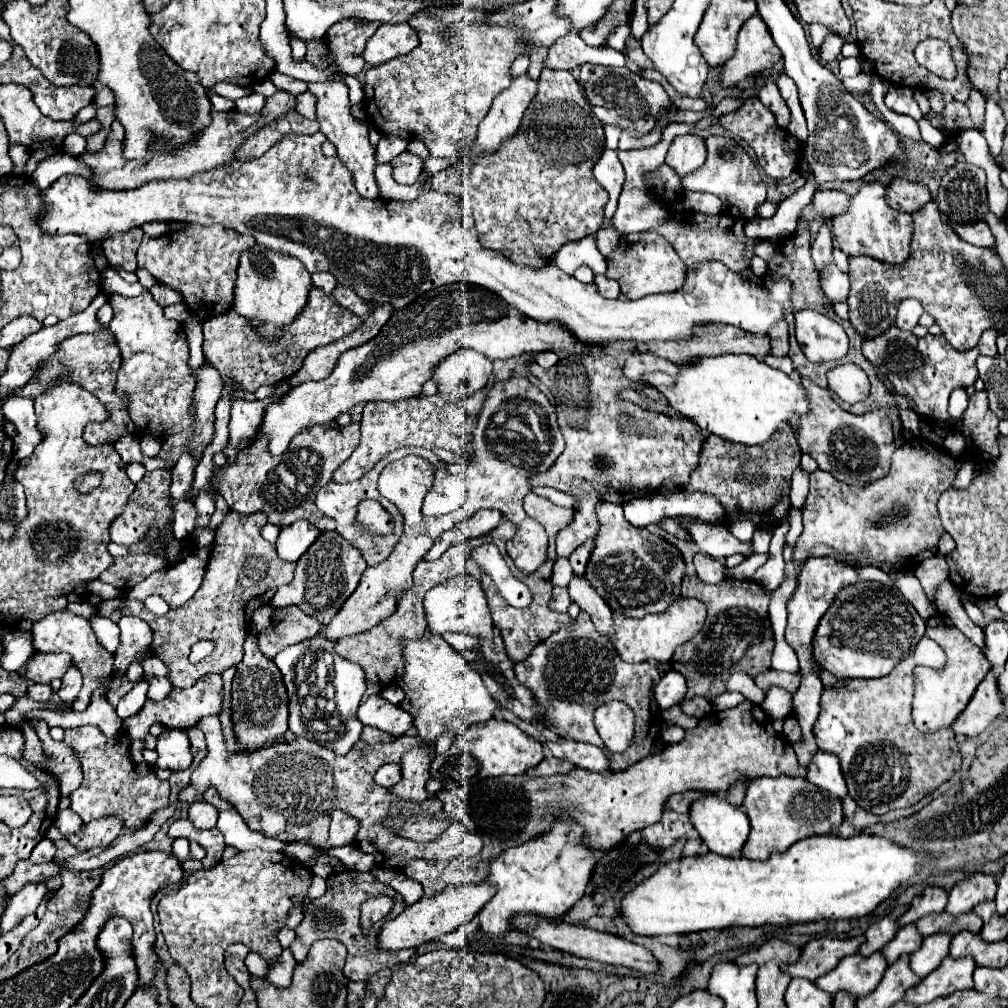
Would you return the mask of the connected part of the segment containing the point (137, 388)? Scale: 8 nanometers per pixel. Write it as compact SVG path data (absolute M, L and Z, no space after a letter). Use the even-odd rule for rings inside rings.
M142 292L136 298L110 294L108 302L114 308L110 332L116 338L122 360L116 391L130 396L128 408L138 436L156 434L156 438L164 442L168 436L178 434L192 424L196 378L188 368L188 342L184 328L180 322L164 318L162 306L150 296L150 292Z

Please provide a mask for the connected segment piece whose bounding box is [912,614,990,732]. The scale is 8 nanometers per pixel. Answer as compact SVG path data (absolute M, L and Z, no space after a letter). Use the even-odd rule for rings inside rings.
M936 614L926 622L926 636L930 636L942 646L948 662L944 670L932 670L922 666L914 668L912 676L914 676L916 692L914 692L912 718L918 730L936 732L938 728L950 726L960 716L960 712L970 702L974 690L978 688L978 684L988 674L990 666L988 660L982 656L982 650L976 648L976 644L970 642L958 628L954 628L954 624L950 624L950 620L946 620L946 616L942 614Z

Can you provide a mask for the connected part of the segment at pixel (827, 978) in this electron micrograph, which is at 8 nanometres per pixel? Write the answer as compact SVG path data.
M874 952L874 956L850 954L842 958L834 970L820 976L816 986L830 994L846 990L860 998L870 994L880 984L886 968L888 962L882 952Z

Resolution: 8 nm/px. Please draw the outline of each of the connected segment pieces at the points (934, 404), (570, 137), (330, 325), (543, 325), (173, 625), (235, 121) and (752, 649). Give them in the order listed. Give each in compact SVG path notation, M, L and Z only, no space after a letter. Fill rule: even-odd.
M890 326L888 330L884 330L880 336L864 340L862 346L864 356L882 370L882 374L892 382L894 390L904 396L910 394L916 402L916 410L920 416L924 418L932 418L932 420L944 420L952 426L956 426L950 418L948 418L948 396L954 388L959 386L968 387L975 383L978 377L976 368L976 359L980 354L988 354L988 356L996 356L996 330L988 328L978 346L968 350L968 352L958 352L954 350L950 344L946 344L944 336L932 336L926 334L924 338L916 338L910 332L904 332L896 326Z
M544 68L538 80L538 94L522 116L518 132L500 144L492 154L484 154L472 164L452 164L432 176L430 186L440 192L452 192L472 202L472 216L478 238L484 248L502 252L508 260L528 268L542 268L566 244L594 234L604 220L608 192L594 178L592 168L604 152L604 132L598 118L592 116L588 102L580 92L580 84L568 70Z
M312 288L304 310L298 318L288 324L280 338L264 338L256 332L250 322L234 310L228 310L222 316L210 318L204 322L204 356L208 366L216 368L220 376L228 376L234 382L242 384L242 390L254 392L262 384L276 384L296 374L302 368L304 358L318 346L326 346L342 336L348 336L362 326L362 318L342 308L332 296L324 294L318 288Z
M458 284L452 294L454 298L448 296L448 300L454 302L446 302L446 286L442 286L426 292L410 306L394 310L392 318L384 324L378 336L358 348L346 350L340 356L334 372L326 380L294 386L280 402L270 404L260 428L260 434L270 436L268 450L274 456L280 456L286 452L292 436L302 428L310 424L332 422L340 412L352 410L360 402L402 400L408 396L418 396L422 392L422 384L432 376L440 360L462 348L476 350L488 360L498 360L540 354L546 350L572 352L580 342L574 332L564 328L560 322L532 320L486 288Z
M228 512L220 528L216 530L216 540L210 550L204 582L184 606L170 610L166 616L156 616L140 600L114 598L104 600L98 606L98 616L110 618L112 622L118 622L124 614L144 620L154 632L152 654L166 664L168 680L174 688L190 688L198 678L206 674L222 674L228 668L236 668L244 658L242 644L248 636L254 610L270 604L274 592L280 586L290 584L294 578L296 564L282 560L276 554L276 546L262 538L260 530L266 522L268 520L266 516L262 516L262 512L248 516ZM200 640L212 640L214 650L198 664L192 664L188 660L190 648Z
M278 92L272 98L266 100L266 108L262 108L260 116L250 116L250 114L242 114L238 110L232 112L212 112L212 124L206 132L202 132L202 136L196 136L190 144L186 144L186 148L180 148L174 154L164 152L164 142L154 142L152 150L148 152L148 156L144 156L142 160L126 160L122 156L122 140L124 140L124 132L122 126L118 124L118 120L112 122L106 144L102 150L98 152L82 152L80 156L76 156L80 162L84 162L90 168L90 176L88 182L94 184L94 188L98 190L130 190L130 188L138 188L142 184L146 184L146 180L180 180L186 176L194 176L198 172L222 166L230 160L234 160L234 148L246 140L246 136L254 134L258 128L270 124L274 118L286 114L288 110L296 108L296 98L286 94L286 92Z
M684 576L682 596L698 598L708 608L708 618L704 628L682 648L676 648L670 666L680 670L688 682L686 700L702 696L708 702L714 702L716 696L726 692L726 680L734 672L746 672L750 678L766 672L770 668L770 656L774 650L772 628L768 618L770 590L752 582L724 578L718 584L704 584L698 576Z

